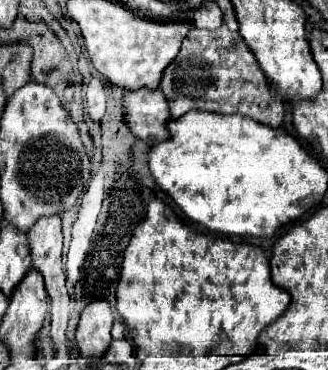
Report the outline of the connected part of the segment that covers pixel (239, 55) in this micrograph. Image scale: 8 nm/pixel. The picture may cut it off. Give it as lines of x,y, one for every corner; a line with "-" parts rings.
225,24
221,28
217,28
215,32
191,28
191,32
183,40
179,56
167,66
167,72
163,74
161,90
165,92
165,96
169,100
173,118
181,118
189,110
209,110
215,114
237,114
239,112
261,124
279,128
283,122
283,114
285,114
283,96
271,92
271,84
269,84
267,76
263,74
263,70
259,68
259,62
255,64
255,56
251,52
251,48
245,44
245,40
239,36
239,32
231,32

